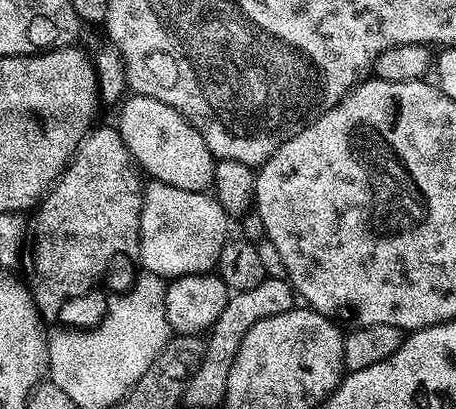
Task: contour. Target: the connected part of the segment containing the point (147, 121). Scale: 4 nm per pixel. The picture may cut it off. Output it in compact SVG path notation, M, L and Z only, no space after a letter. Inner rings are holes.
M132 93L130 97L124 100L123 107L119 110L117 129L121 140L129 148L129 152L136 163L146 173L148 170L151 173L150 177L156 182L164 182L165 185L172 186L178 190L210 191L215 181L215 164L217 159L211 153L211 149L205 144L201 132L197 132L197 128L188 122L185 115L177 112L172 106L165 104L161 100L137 93Z

